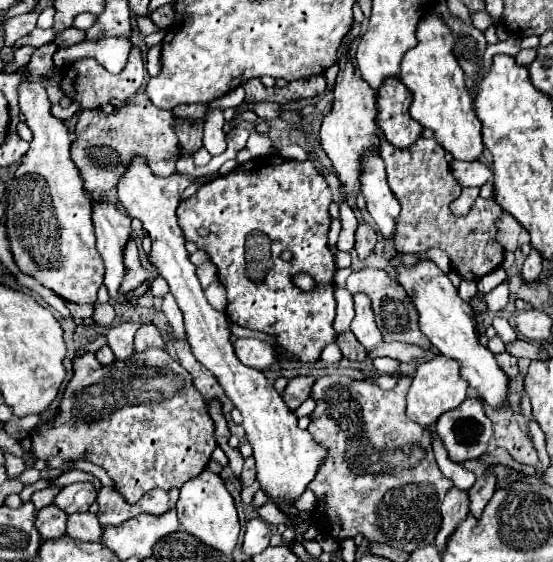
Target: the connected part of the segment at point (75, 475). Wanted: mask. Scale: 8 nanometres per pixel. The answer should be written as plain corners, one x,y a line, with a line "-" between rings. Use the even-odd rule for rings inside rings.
75,469
64,472
63,475
54,480
50,480
50,482
52,483
50,487
64,487
75,482
90,482
97,490
102,486
101,482
92,474

